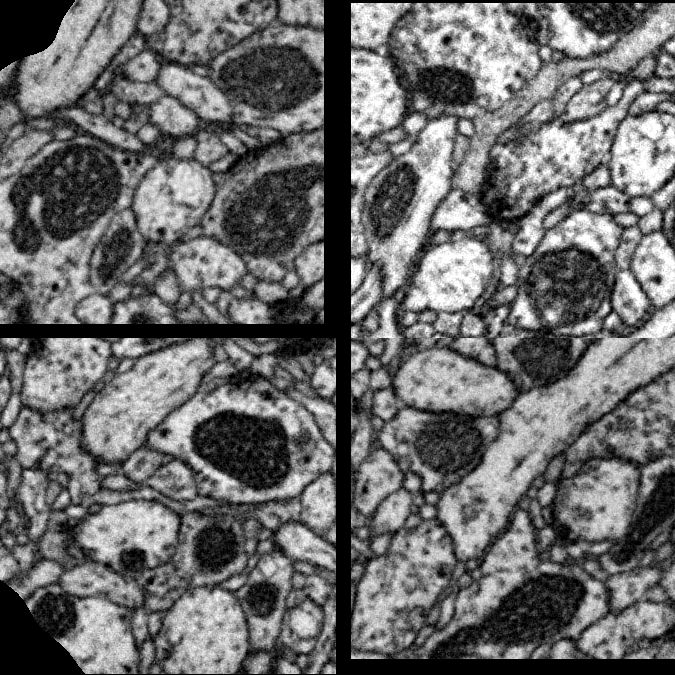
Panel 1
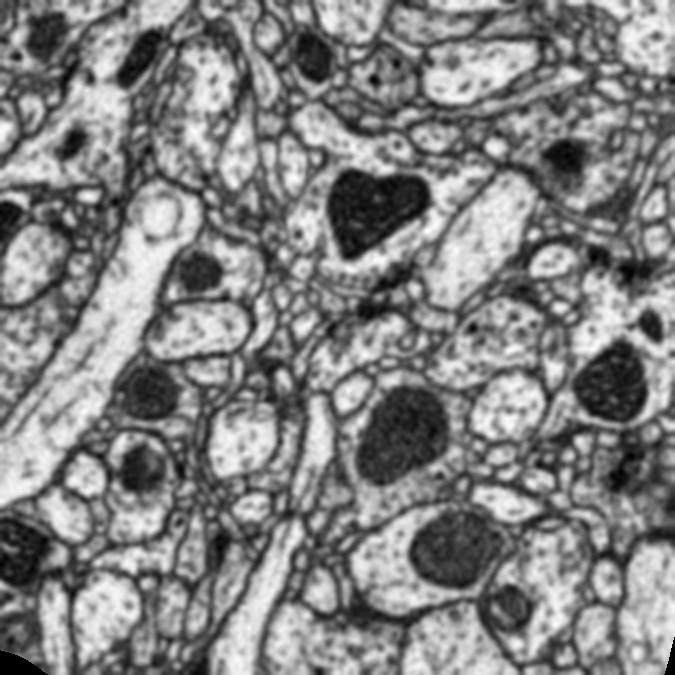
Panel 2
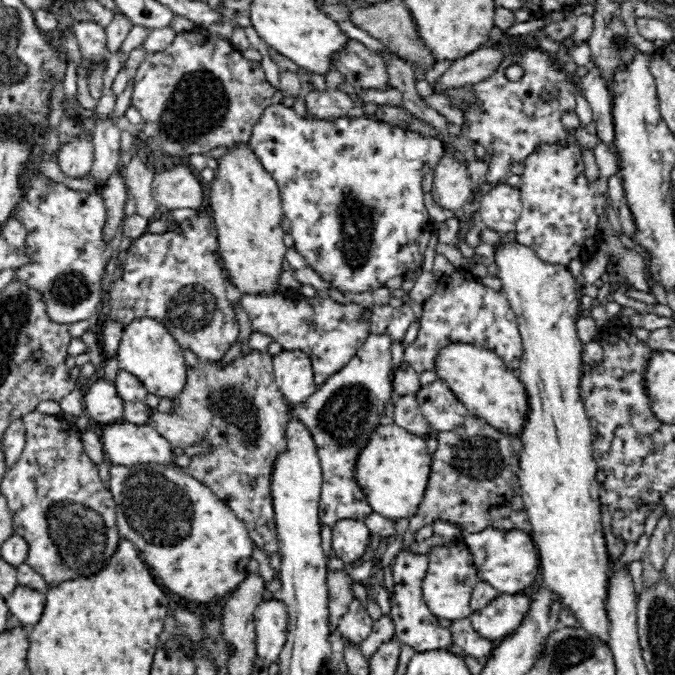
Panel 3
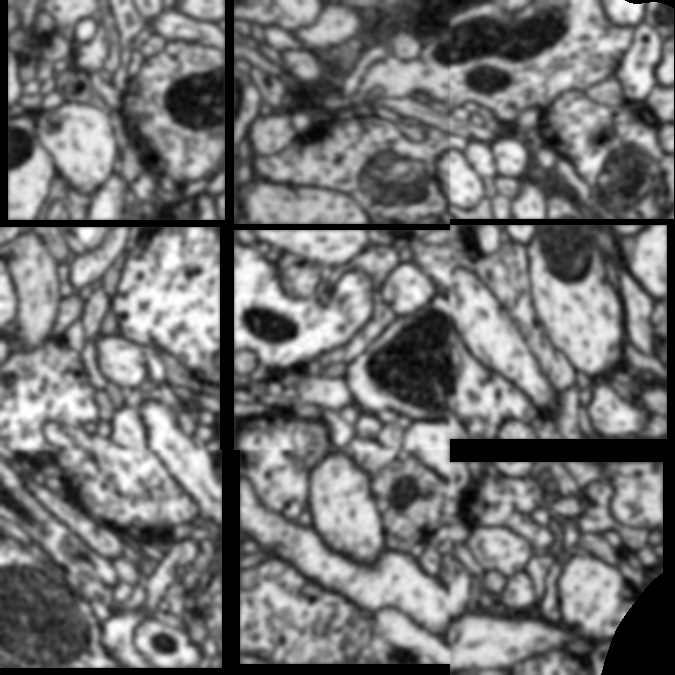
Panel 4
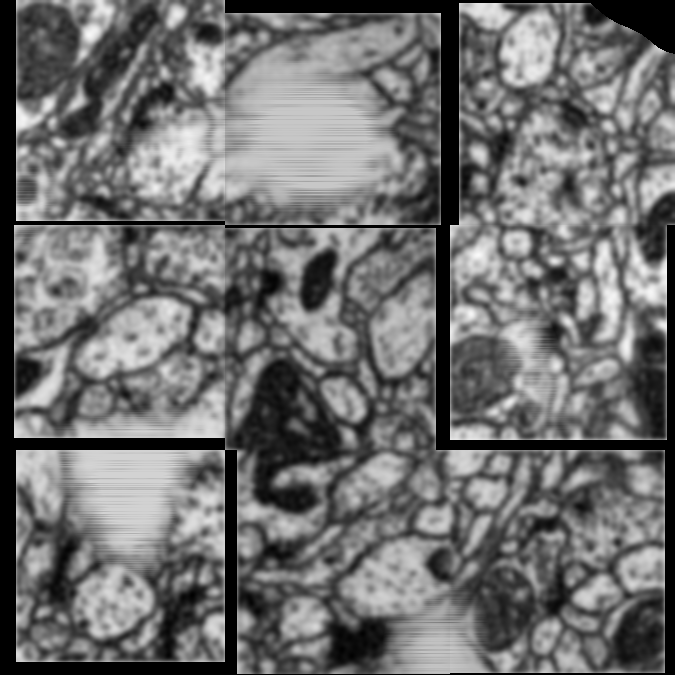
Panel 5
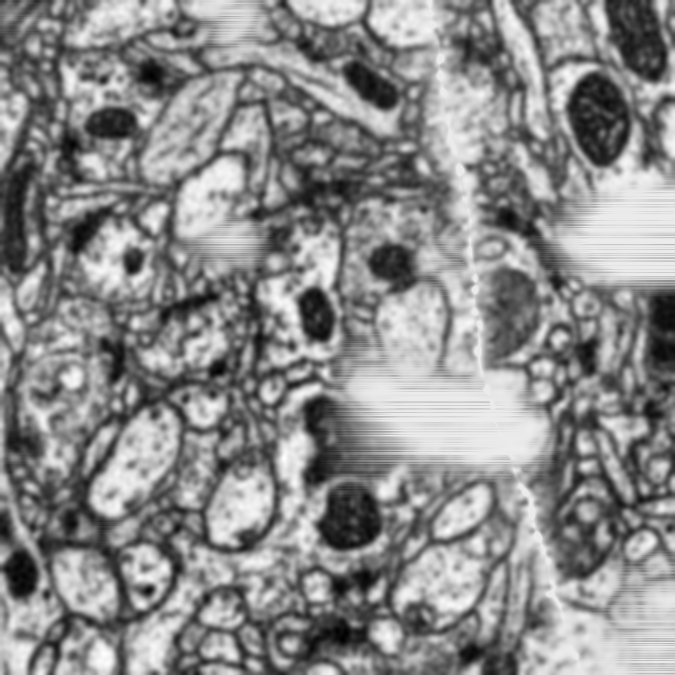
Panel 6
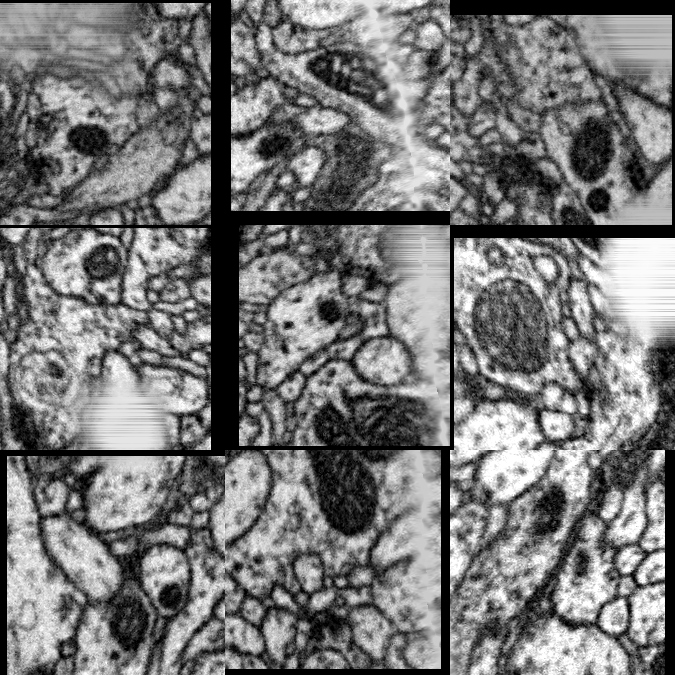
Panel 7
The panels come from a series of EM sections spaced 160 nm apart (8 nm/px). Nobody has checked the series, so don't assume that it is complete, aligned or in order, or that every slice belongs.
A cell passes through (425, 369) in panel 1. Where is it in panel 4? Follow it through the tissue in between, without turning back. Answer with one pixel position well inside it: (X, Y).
(344, 509)

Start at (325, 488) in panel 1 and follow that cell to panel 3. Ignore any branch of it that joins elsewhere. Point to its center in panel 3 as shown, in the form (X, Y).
(452, 187)

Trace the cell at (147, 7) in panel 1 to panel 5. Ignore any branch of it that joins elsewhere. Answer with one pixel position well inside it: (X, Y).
(600, 593)

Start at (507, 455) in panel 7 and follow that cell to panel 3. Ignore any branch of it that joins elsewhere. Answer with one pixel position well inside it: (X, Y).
(102, 403)

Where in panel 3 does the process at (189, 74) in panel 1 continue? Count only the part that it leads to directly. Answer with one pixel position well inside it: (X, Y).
(125, 443)

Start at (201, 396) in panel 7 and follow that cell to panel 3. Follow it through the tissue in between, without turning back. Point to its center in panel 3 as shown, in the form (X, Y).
(442, 412)

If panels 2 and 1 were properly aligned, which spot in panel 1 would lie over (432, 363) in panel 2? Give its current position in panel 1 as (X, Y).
(237, 262)

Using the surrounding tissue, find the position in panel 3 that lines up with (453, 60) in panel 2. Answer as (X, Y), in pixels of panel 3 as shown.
(331, 37)

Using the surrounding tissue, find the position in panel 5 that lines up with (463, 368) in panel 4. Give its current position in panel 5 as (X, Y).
(305, 469)

